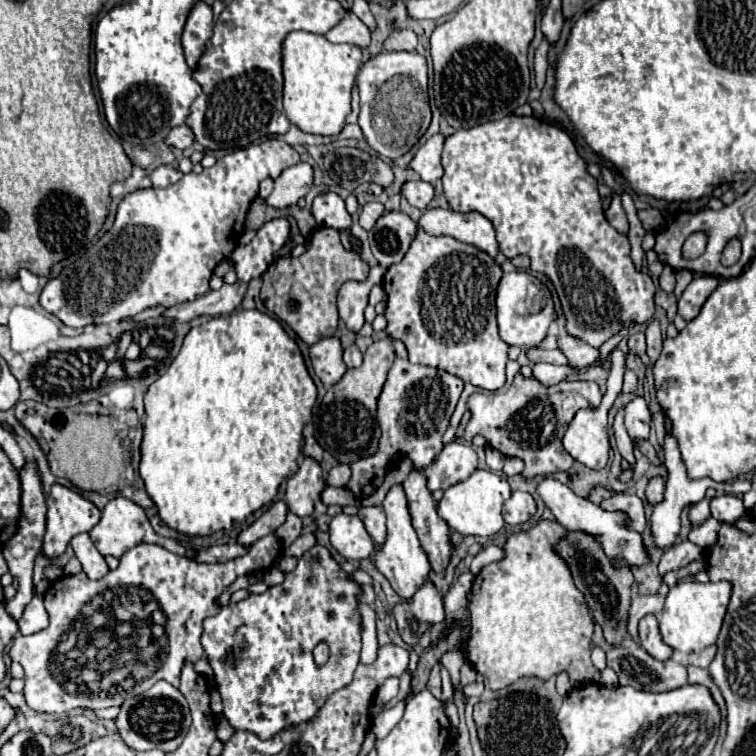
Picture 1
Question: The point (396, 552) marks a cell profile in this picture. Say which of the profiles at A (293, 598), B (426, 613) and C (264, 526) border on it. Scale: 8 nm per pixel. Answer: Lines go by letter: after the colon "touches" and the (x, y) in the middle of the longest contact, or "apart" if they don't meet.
A: apart
B: touches (415, 590)
C: apart

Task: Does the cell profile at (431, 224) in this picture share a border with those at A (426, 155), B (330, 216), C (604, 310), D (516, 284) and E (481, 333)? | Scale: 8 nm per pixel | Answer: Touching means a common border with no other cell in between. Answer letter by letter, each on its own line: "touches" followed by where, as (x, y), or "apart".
A: apart
B: apart
C: touches (486, 218)
D: apart
E: touches (457, 240)

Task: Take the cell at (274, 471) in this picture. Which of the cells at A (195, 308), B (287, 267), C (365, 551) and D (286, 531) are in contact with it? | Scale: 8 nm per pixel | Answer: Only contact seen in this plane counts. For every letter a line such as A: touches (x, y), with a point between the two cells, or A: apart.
A: touches (224, 315)
B: touches (278, 319)
C: apart
D: apart

